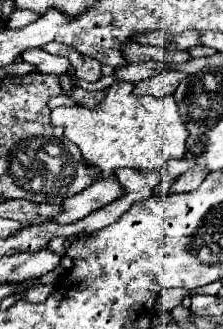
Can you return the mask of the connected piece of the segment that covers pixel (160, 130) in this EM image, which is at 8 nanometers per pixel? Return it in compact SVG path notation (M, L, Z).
M113 82L95 108L73 106L51 112L51 122L65 128L65 138L79 146L87 164L97 166L101 176L111 176L115 168L125 166L149 172L161 168L171 158L185 156L187 128L173 94L161 98L135 96L133 88L133 82Z

